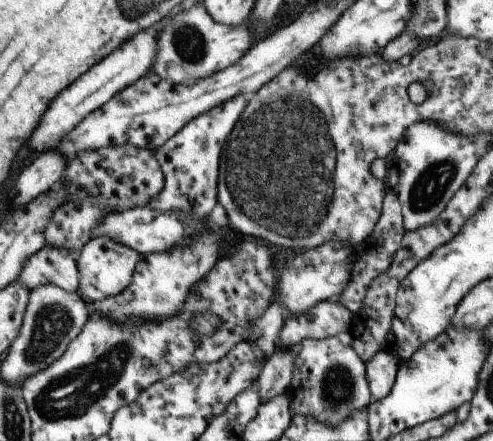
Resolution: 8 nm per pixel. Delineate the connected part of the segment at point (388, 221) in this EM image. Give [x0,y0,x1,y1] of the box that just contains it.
[328,190,405,311]

